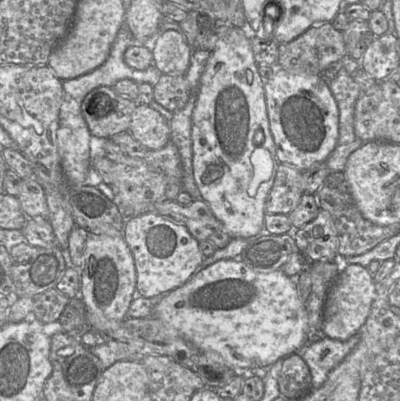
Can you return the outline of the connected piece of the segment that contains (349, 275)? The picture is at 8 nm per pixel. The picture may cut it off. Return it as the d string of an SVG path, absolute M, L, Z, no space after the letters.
M354 263L341 266L340 273L332 284L324 306L322 334L332 339L348 340L365 324L377 296L377 283L368 266Z

